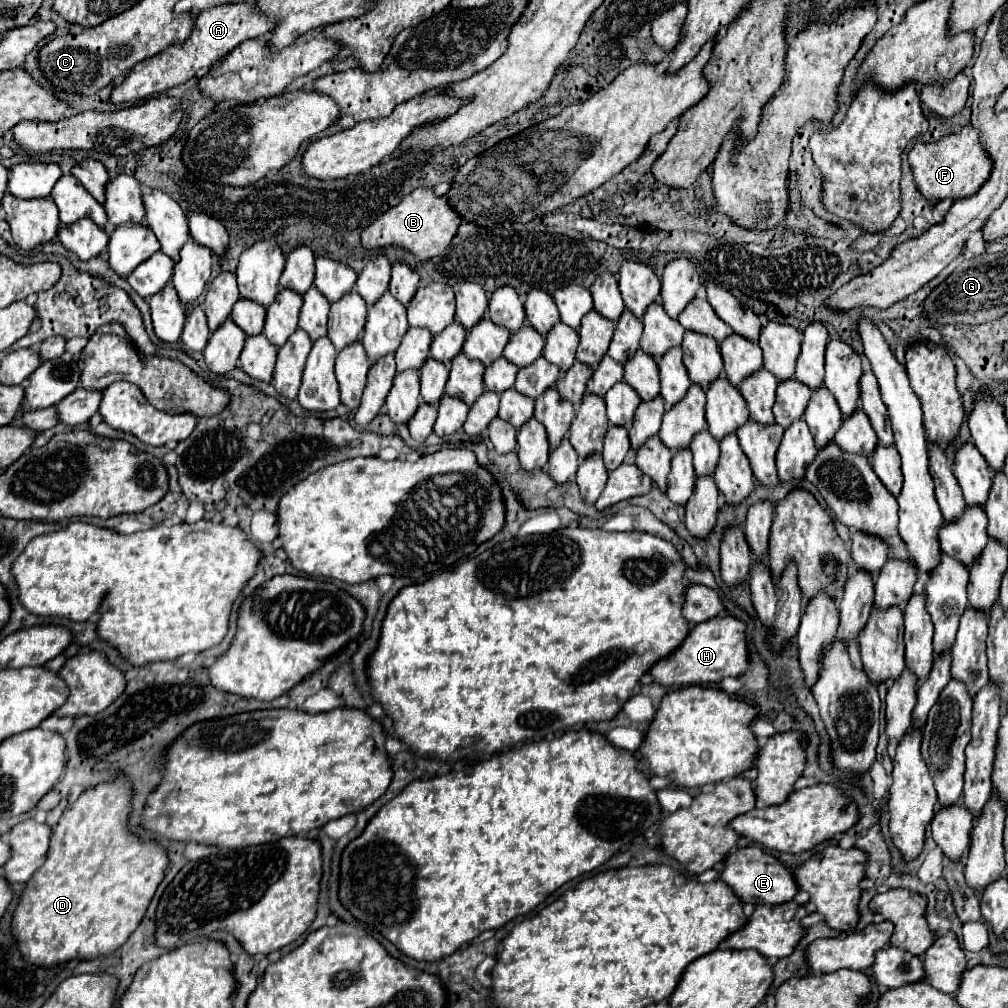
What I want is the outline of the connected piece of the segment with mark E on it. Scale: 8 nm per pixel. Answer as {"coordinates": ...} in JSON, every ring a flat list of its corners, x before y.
{"coordinates":[[747,846,743,850,733,850,725,860,721,880,727,882,743,902,749,902,749,904,777,906,777,904,791,902,793,896,799,892,797,880,791,874,791,870,787,870,775,856,767,854,759,846]]}

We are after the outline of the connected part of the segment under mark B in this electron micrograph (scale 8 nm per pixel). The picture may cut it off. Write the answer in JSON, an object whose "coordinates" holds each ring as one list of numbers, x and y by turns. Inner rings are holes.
{"coordinates":[[417,188,407,198,403,198,399,206,393,206,391,210,387,210,387,214,379,216,367,230,363,230,363,246,383,248,383,246,397,244,409,250,411,254,415,254,417,258,427,260,439,256,449,246,449,242,457,234,459,224,461,224,461,216,459,212,453,210,449,198,437,196,431,188]]}

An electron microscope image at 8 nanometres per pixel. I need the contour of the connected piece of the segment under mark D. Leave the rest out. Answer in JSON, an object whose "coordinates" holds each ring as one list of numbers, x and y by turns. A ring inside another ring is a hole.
{"coordinates":[[121,776,121,778,113,778,111,782,97,784,95,788,89,788,87,792,81,792,77,796,77,800,63,812,57,828,53,830,53,838,51,838,51,848,49,848,47,860,31,876,31,880,27,882,27,886,23,890,23,896,21,896,21,902,19,902,19,906,15,910,15,916,13,916,13,922,11,922,11,930,15,930,15,938,19,938,19,950,23,950,23,958,27,958,27,962,31,962,35,966,53,966,53,964,75,960,77,956,79,956,79,960,93,960,93,958,99,958,99,956,107,956,107,954,115,952,121,944,125,944,125,940,141,924,141,920,143,920,143,916,147,912,147,906,149,906,157,886,165,878,165,872,167,872,167,866,169,866,169,858,167,858,167,850,159,842,155,842,155,840,147,840,145,842,145,840,137,838,129,830,129,814,133,810,131,808,131,798,133,798,133,784,125,776]]}

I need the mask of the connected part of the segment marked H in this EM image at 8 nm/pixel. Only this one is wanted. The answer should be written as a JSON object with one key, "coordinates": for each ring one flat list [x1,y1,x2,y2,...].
{"coordinates":[[729,614,697,624,689,632,689,638,685,638,683,648,675,650,675,654,661,660,651,670,651,674,655,676,655,682,659,682,663,686,677,686,679,688,679,686,721,682,727,676,745,674,749,668,749,648,747,648,745,630,747,630,745,622,741,622]]}

